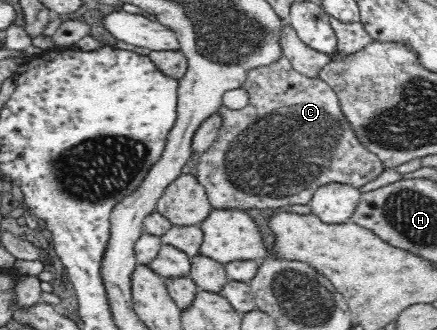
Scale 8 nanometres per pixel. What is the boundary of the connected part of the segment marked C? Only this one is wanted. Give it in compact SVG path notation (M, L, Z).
M285 57L276 63L249 71L242 87L248 95L248 106L240 110L222 107L223 126L215 143L199 154L197 180L204 186L212 209L276 209L290 204L308 204L320 186L338 182L358 189L375 180L385 167L366 150L342 114L337 94L320 78L299 74Z

